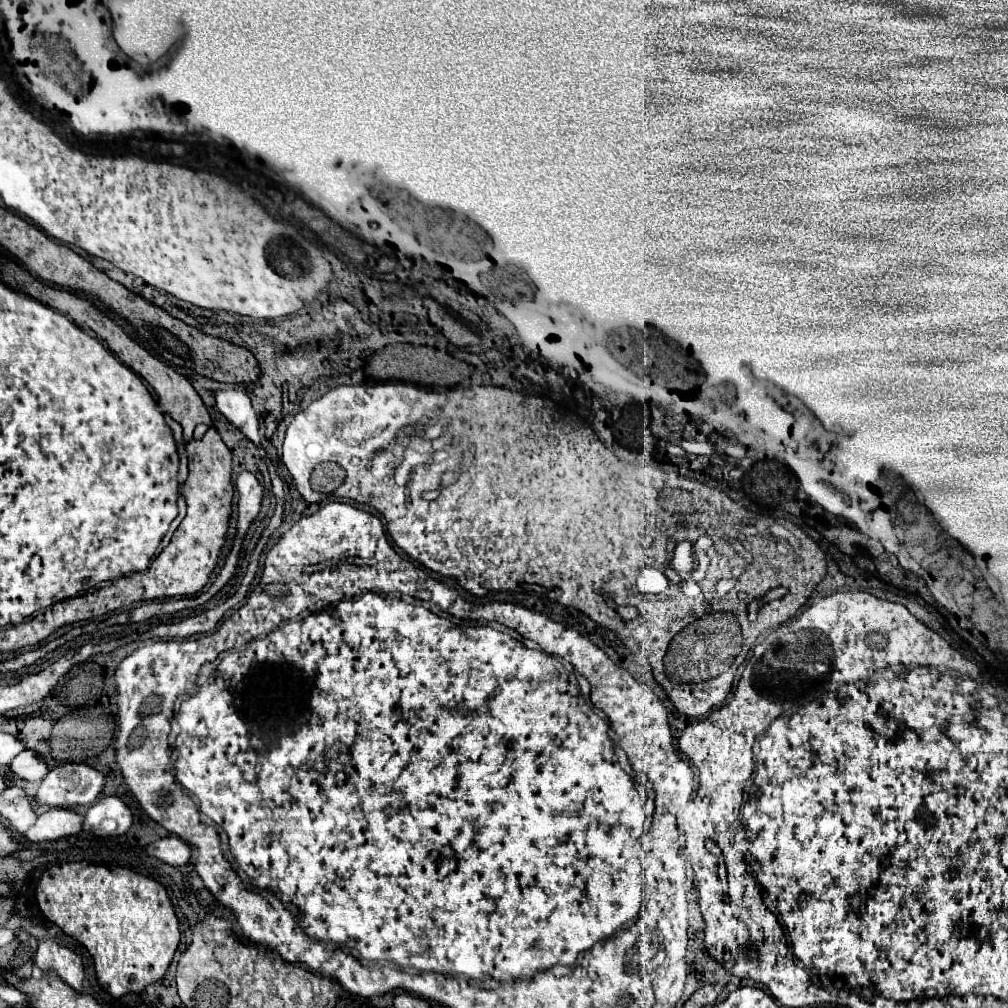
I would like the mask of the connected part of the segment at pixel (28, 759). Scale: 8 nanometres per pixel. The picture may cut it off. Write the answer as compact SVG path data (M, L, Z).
M23 751L11 761L11 773L25 781L41 781L47 775L47 763L35 751Z

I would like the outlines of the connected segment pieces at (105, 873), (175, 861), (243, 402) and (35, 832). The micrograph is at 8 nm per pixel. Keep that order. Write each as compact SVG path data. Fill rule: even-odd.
M87 861L63 863L43 873L35 895L45 919L61 927L65 935L77 939L91 953L97 981L111 997L119 999L127 993L141 993L147 985L159 981L169 969L179 945L179 923L165 887L157 881L123 867L107 869Z
M179 837L159 839L159 841L151 843L151 845L147 845L145 851L147 851L147 855L157 857L159 861L169 863L169 865L183 865L191 857L189 845L185 841L179 841Z
M239 389L217 391L215 399L217 399L219 413L229 423L233 423L249 441L253 441L257 445L257 449L261 449L261 443L259 443L259 421L255 411L253 411L253 407L251 407L251 399L247 397L247 393L239 391Z
M49 809L37 817L35 825L25 833L25 839L31 843L43 843L77 835L81 831L81 821L83 817L69 809Z

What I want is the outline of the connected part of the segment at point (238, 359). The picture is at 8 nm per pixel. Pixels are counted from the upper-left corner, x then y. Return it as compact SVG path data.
M159 307L159 327L165 327L167 331L171 331L175 337L179 337L189 349L193 349L193 357L189 359L189 367L193 371L197 371L199 375L203 377L209 377L213 381L219 381L219 383L249 383L249 381L255 381L259 377L259 365L255 361L255 357L245 349L245 347L237 347L229 341L223 341L219 337L211 337L211 335L205 335L201 333L199 329L195 327L189 327L187 323L171 317L167 311L163 311Z

